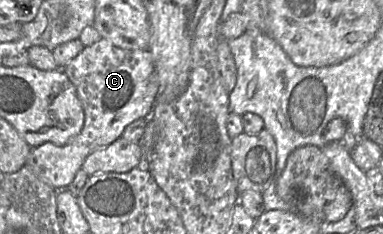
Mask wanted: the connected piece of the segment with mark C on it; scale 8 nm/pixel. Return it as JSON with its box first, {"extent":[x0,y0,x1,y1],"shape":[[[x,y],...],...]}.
{"extent":[24,38,159,191],"shape":[[[105,38],[86,46],[61,69],[76,87],[85,114],[83,128],[65,145],[46,142],[31,148],[24,165],[57,191],[67,189],[91,153],[120,138],[126,126],[133,121],[151,116],[159,94],[149,50],[125,49]]]}

